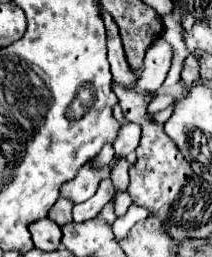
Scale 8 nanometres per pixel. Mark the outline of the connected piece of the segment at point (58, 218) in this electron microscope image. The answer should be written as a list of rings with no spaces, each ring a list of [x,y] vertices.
[[[60,197],[48,212],[48,218],[60,227],[73,221],[73,204],[68,199]]]

